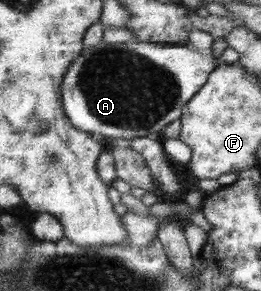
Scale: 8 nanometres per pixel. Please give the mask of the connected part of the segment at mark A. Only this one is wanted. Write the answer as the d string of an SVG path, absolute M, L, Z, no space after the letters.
M138 41L83 47L60 85L64 114L76 130L106 141L160 137L168 123L181 116L187 101L206 84L219 55L202 54L190 45Z

